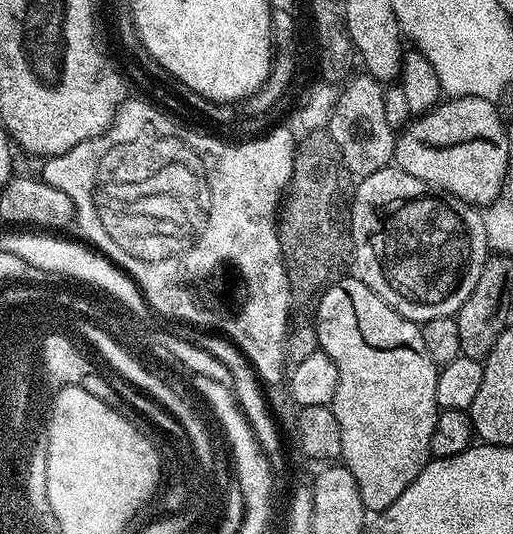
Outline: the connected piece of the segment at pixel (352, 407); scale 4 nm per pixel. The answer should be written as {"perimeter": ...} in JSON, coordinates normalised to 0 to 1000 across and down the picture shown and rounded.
{"perimeter":[[[702,521],[680,522],[655,524],[637,543],[637,551],[630,551],[614,586],[614,601],[618,599],[614,616],[620,625],[624,657],[634,659],[637,670],[645,670],[645,678],[653,678],[653,693],[661,693],[661,723],[653,723],[653,745],[645,762],[653,783],[661,783],[661,813],[669,813],[665,861],[673,875],[684,880],[684,888],[692,888],[692,910],[700,910],[700,933],[708,933],[708,948],[721,961],[739,963],[747,955],[754,955],[754,948],[762,948],[762,940],[770,940],[770,933],[778,933],[778,925],[786,925],[786,918],[793,918],[793,910],[801,910],[801,903],[809,903],[809,895],[828,878],[840,860],[836,845],[840,805],[848,805],[856,770],[848,745],[848,715],[856,684],[844,676],[840,663],[832,663],[832,648],[825,648],[825,625],[807,601],[786,596],[768,577],[754,573],[754,566],[747,566],[747,558],[739,558],[739,551],[721,543]]]}

